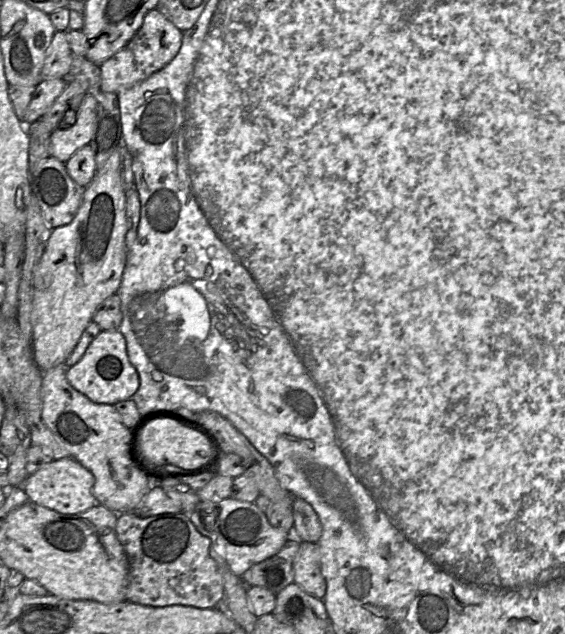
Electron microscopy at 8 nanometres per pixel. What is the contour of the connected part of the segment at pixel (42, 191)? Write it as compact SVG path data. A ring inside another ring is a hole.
M52 156L38 165L31 176L31 186L42 217L50 229L73 220L85 189L68 175L65 163Z

